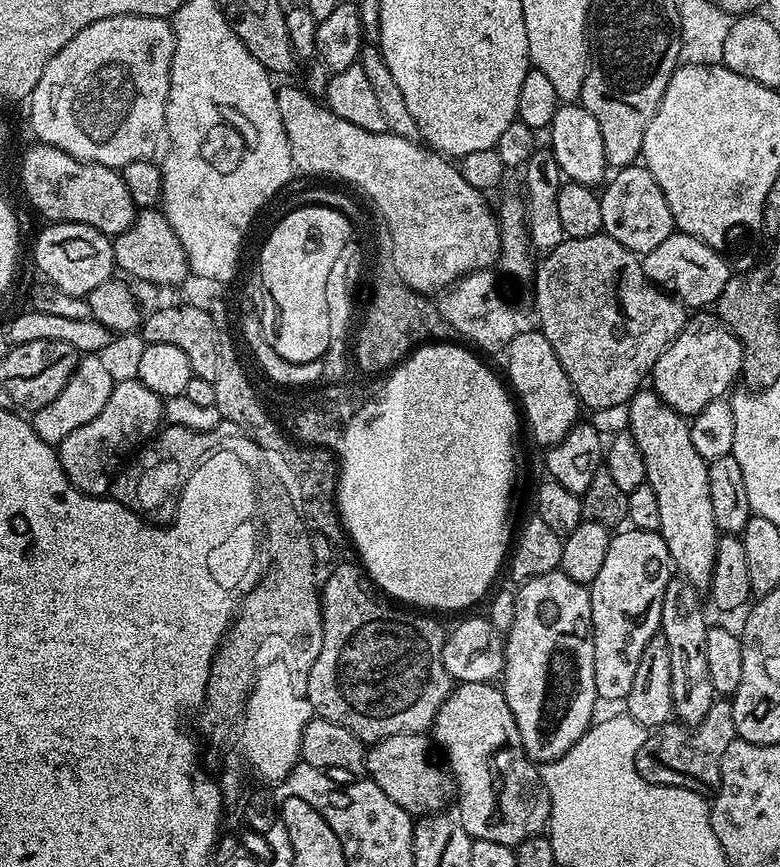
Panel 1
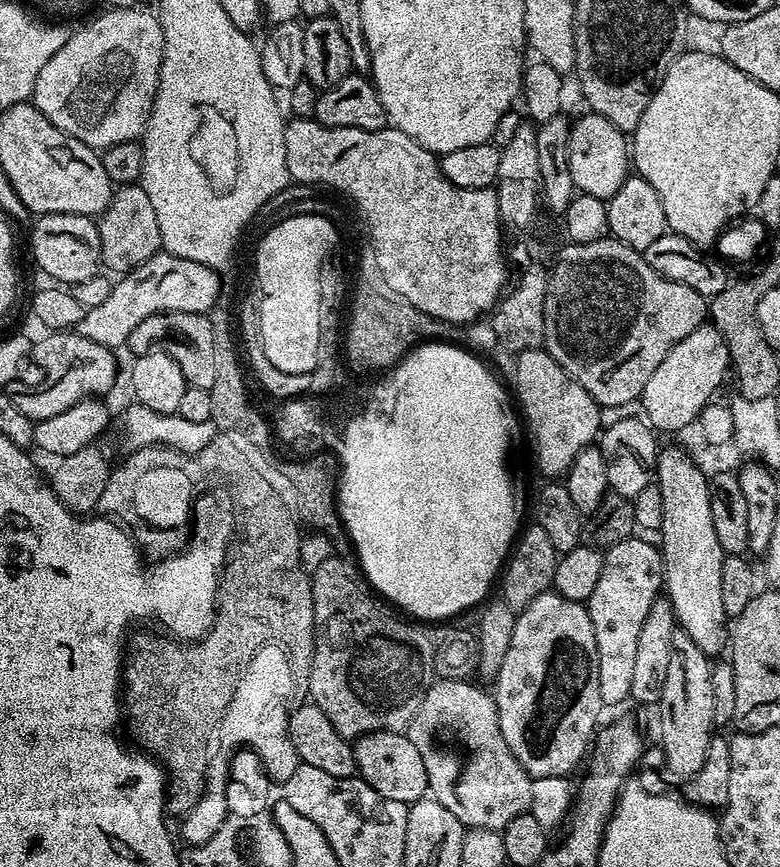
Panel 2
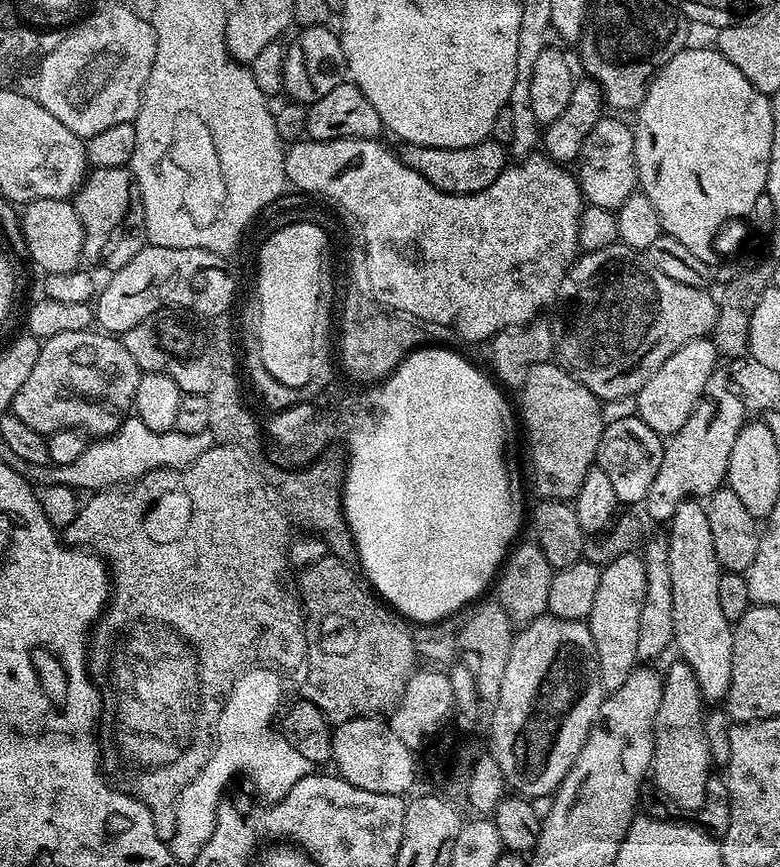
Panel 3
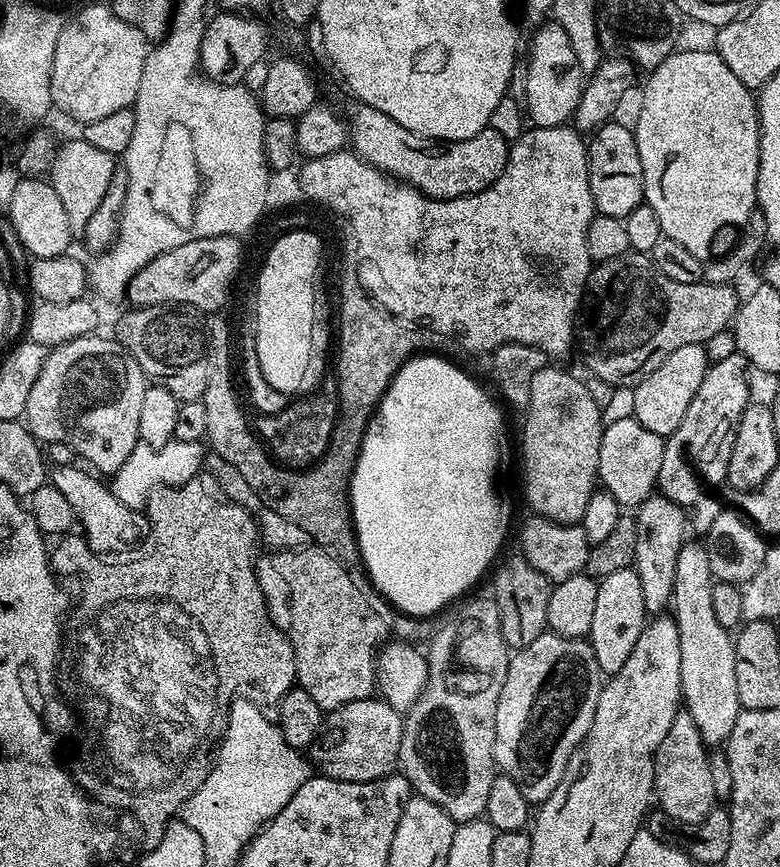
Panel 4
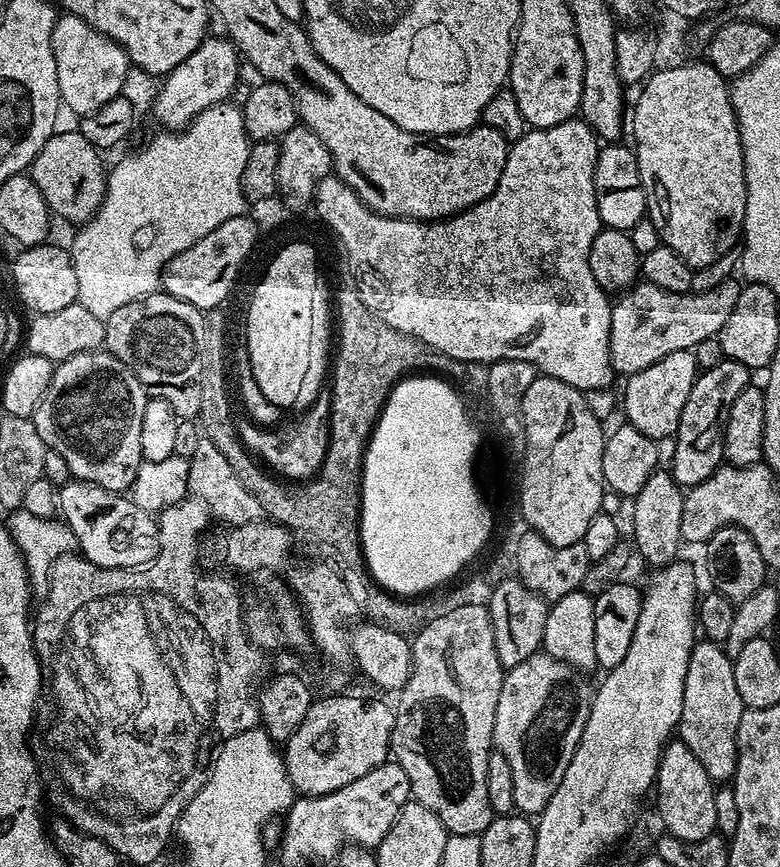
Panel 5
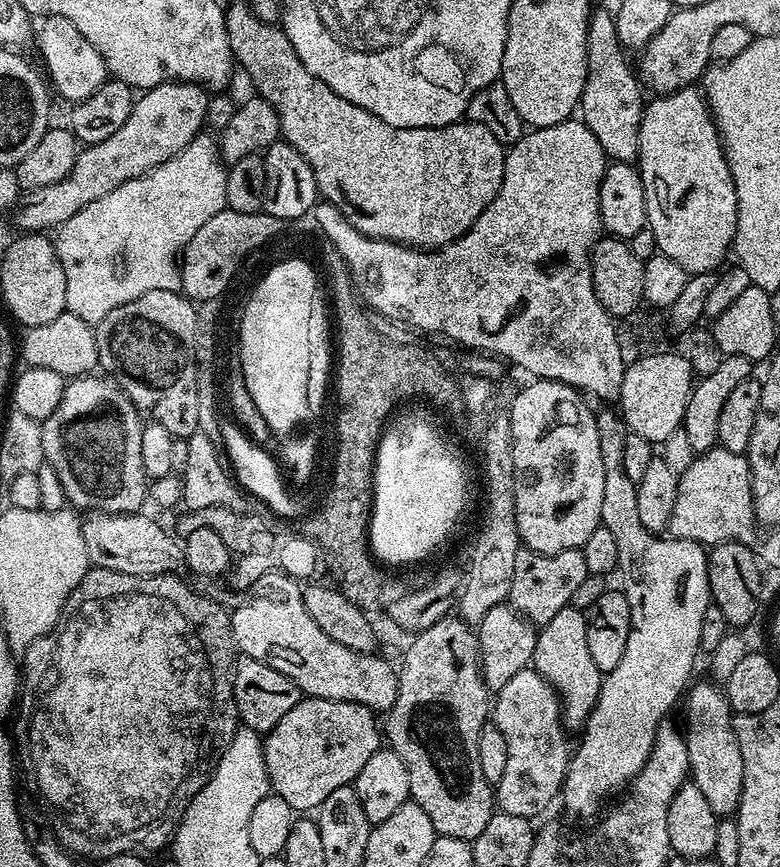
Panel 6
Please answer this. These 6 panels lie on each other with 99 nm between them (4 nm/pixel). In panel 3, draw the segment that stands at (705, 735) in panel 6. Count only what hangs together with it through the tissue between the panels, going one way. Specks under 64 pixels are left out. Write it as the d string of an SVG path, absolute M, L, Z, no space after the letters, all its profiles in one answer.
M685 498L674 510L668 532L668 561L670 562L670 582L674 586L674 648L679 659L688 663L690 670L694 670L694 678L698 678L700 693L705 701L723 701L730 686L730 670L734 658L732 645L733 625L722 614L718 603L718 578L722 571L720 562L714 554L714 538L710 534L710 518L707 507L699 499Z

